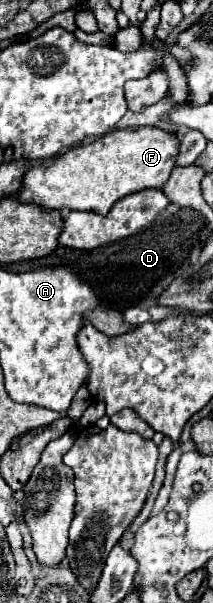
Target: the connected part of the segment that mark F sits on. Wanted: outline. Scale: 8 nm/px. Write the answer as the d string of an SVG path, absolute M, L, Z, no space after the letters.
M137 126L125 130L109 130L105 136L99 136L89 144L75 146L63 156L57 156L47 166L47 170L45 164L27 170L17 200L31 202L47 210L69 208L105 216L111 206L127 194L145 188L163 188L171 170L175 168L177 148L177 134L161 128Z

